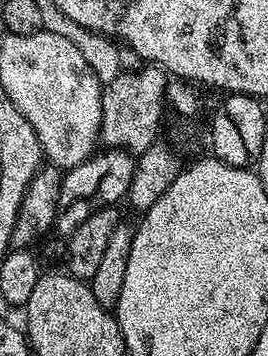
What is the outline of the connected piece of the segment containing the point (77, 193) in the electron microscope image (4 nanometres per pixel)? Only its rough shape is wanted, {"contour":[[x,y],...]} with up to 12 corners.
{"contour":[[103,148],[61,174],[53,228],[69,235],[117,206],[135,158]]}

